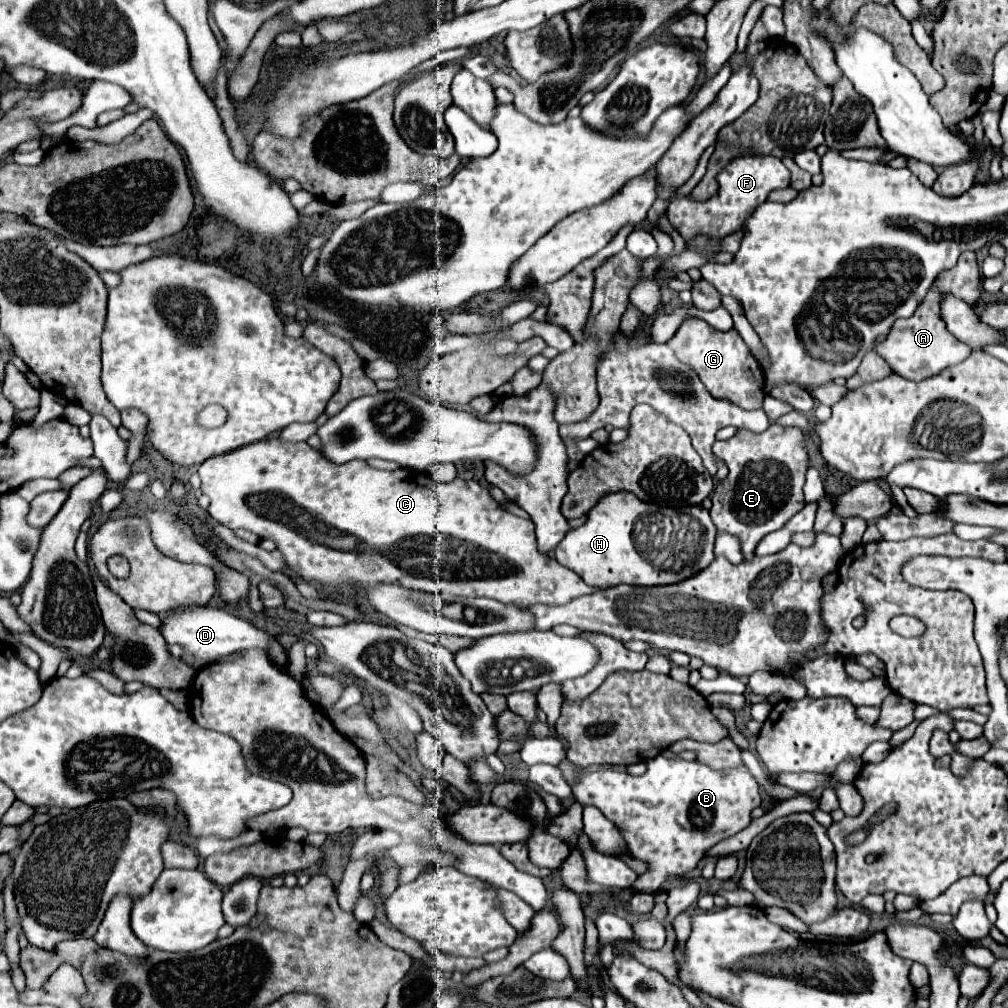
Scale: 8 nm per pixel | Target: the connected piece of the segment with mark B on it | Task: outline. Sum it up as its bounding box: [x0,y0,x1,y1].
[559,755,761,893]

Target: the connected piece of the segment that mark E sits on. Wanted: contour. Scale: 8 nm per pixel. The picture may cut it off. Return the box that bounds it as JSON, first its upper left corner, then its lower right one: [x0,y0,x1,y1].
[711,425,809,559]

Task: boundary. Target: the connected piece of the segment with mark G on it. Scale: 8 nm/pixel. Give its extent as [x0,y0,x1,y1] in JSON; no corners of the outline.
[667,319,765,409]

